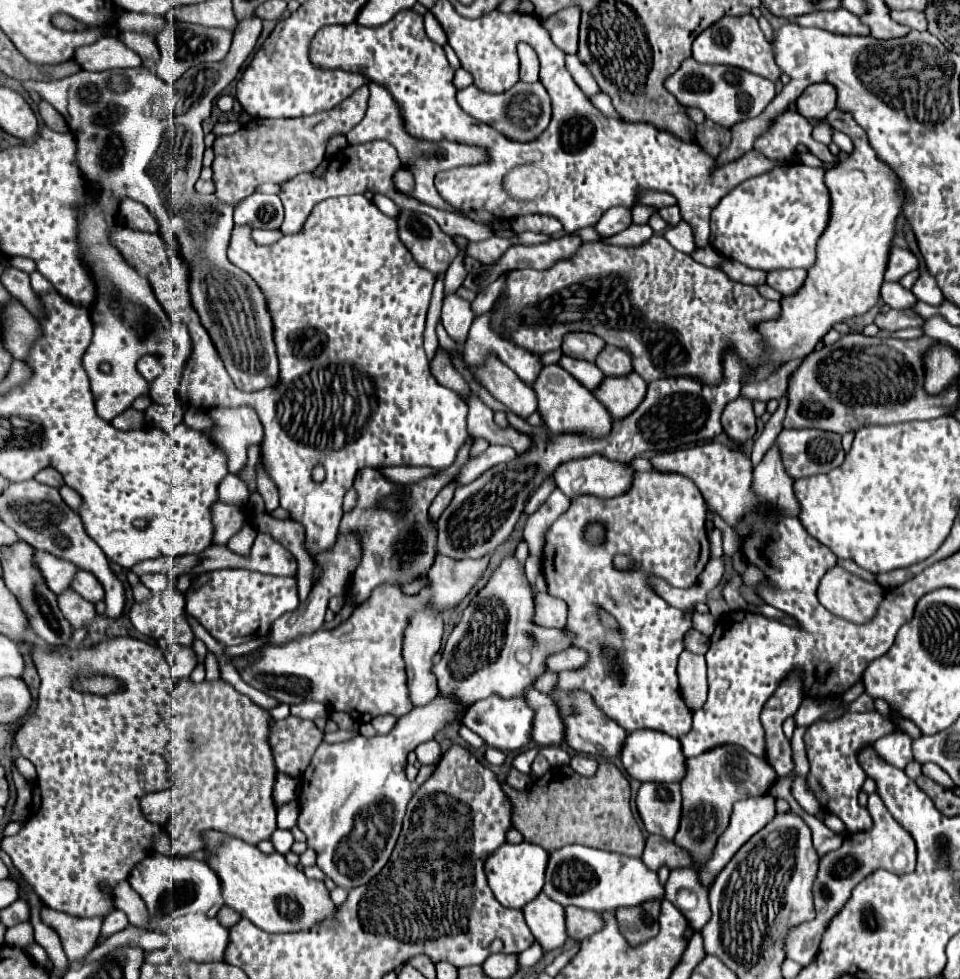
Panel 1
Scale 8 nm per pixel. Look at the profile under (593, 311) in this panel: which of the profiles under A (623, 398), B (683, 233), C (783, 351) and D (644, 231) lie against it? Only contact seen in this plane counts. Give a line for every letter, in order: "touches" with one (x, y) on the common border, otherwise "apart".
A: touches (640, 376)
B: touches (673, 246)
C: touches (759, 333)
D: touches (628, 245)

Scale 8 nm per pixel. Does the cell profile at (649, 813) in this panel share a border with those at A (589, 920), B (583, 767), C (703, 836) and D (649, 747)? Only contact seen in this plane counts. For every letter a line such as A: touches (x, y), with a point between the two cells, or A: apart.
A: apart
B: apart
C: touches (680, 809)
D: touches (660, 782)

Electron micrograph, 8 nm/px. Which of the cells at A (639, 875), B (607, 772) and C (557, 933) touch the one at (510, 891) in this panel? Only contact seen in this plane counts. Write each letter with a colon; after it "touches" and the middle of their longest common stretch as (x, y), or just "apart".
A: touches (544, 872)
B: touches (537, 845)
C: touches (530, 901)

